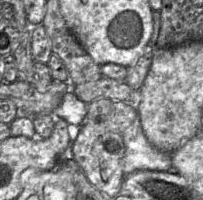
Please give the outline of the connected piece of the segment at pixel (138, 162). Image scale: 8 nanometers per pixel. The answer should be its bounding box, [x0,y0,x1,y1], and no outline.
[121,115,173,176]

